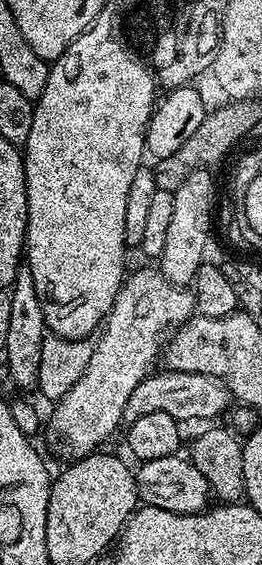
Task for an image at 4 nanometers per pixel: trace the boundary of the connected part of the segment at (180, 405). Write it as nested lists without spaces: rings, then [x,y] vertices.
[[[159,370],[148,375],[141,381],[141,385],[137,385],[137,389],[133,389],[133,394],[129,396],[129,403],[125,405],[124,424],[129,425],[133,421],[137,421],[137,417],[141,417],[145,413],[169,413],[169,417],[180,421],[186,421],[186,419],[215,421],[218,420],[215,418],[223,410],[226,412],[232,406],[231,390],[213,377],[203,373]]]

